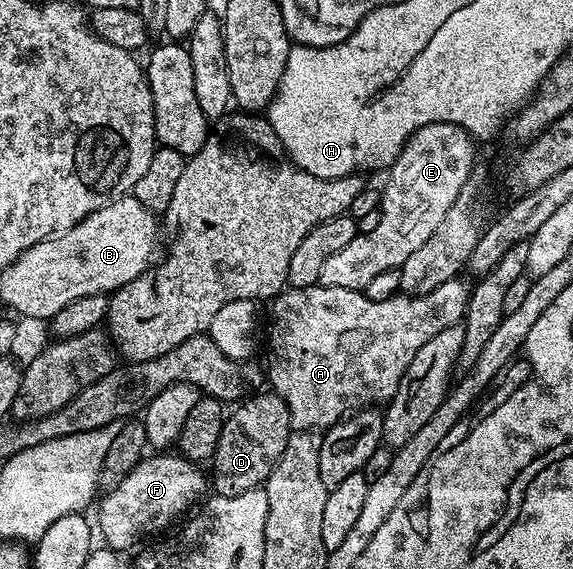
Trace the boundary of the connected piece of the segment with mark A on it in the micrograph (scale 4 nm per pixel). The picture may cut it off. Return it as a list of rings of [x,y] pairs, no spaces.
[[[455,278],[436,286],[423,296],[399,294],[386,300],[373,300],[357,288],[337,288],[313,284],[311,288],[292,288],[273,297],[274,321],[270,324],[269,387],[285,402],[290,411],[290,426],[294,430],[325,430],[339,420],[367,406],[382,406],[394,397],[404,370],[416,358],[416,350],[440,330],[463,323],[470,288]]]

